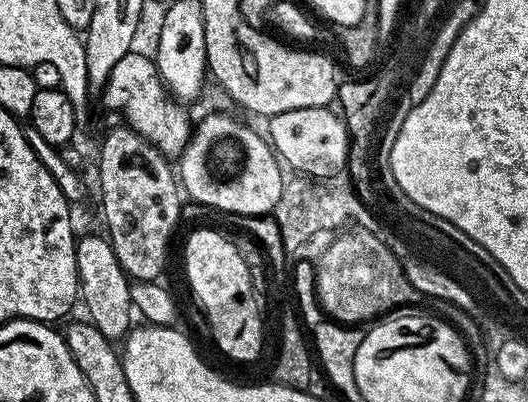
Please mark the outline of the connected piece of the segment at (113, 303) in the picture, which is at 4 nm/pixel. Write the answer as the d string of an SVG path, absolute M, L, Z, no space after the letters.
M102 236L77 237L74 249L76 250L76 270L78 271L78 291L81 303L86 303L85 315L89 323L100 330L112 342L118 342L125 337L132 327L130 312L132 305L129 298L131 279L120 266L120 258L116 258L116 250L112 250L109 239Z

